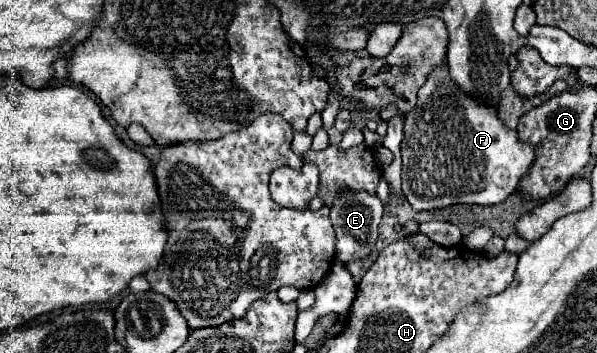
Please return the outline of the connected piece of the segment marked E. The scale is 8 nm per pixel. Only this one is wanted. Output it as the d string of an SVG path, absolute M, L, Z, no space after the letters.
M343 192L343 196L335 196L331 206L331 222L337 232L337 260L367 260L377 246L377 226L383 216L383 206L377 196L367 196L361 192Z

